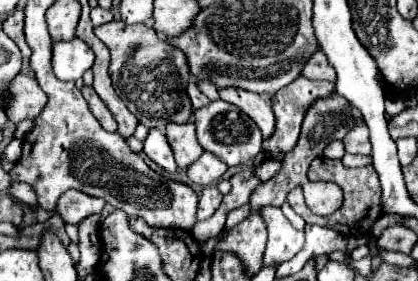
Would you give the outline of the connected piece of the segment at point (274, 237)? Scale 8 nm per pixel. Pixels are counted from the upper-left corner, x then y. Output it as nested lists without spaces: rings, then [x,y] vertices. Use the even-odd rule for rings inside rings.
[[[279,207],[261,209],[261,217],[269,229],[269,241],[265,251],[265,265],[289,261],[303,247],[303,231],[297,231]]]

